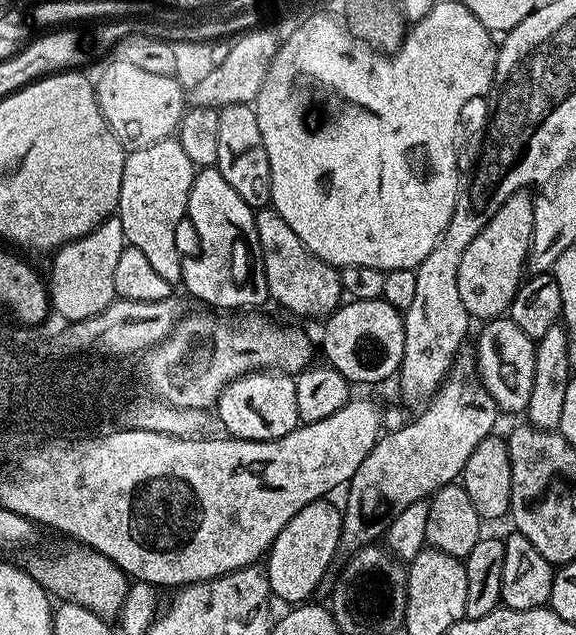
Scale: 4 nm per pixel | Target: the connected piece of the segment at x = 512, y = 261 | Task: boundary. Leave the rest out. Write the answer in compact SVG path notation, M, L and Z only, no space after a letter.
M526 190L516 192L500 212L484 224L480 236L468 244L464 257L460 259L456 284L460 287L460 300L464 300L464 308L471 319L489 320L509 311L510 302L524 281L526 257L532 240L533 211L533 197Z

